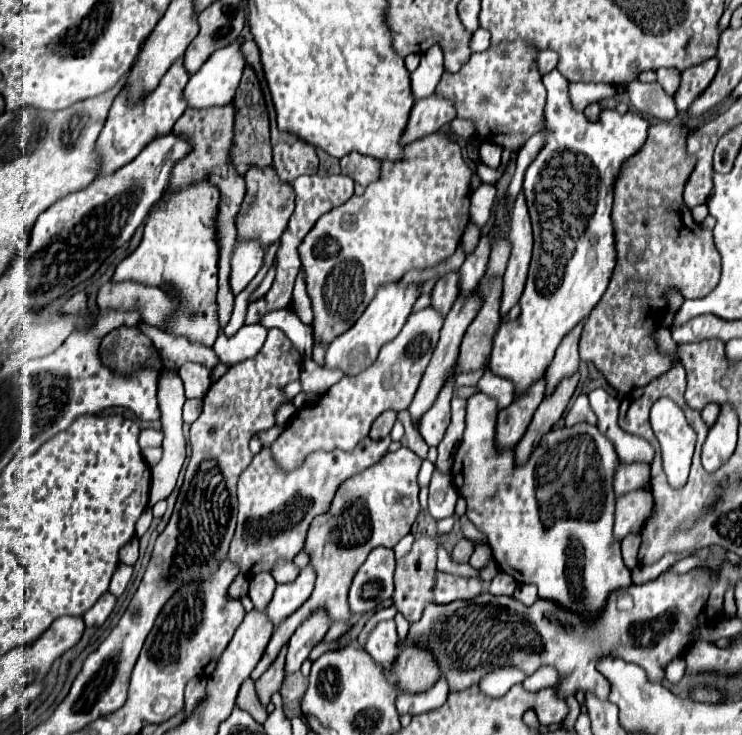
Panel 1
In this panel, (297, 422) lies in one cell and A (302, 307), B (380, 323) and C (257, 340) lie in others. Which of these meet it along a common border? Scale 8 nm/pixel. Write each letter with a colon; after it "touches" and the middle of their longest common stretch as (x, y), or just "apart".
A: apart
B: touches (380, 349)
C: apart

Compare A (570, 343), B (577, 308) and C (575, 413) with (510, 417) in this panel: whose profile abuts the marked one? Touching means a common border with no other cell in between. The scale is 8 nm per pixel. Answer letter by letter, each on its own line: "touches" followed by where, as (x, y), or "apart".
A: touches (544, 387)
B: touches (528, 388)
C: apart

